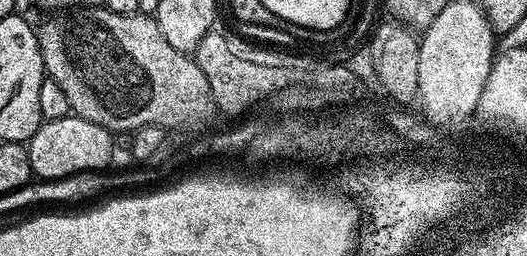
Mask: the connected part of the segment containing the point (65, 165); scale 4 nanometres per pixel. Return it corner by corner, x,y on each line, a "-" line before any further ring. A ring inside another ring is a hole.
73,114
65,115
47,119
29,138
26,156
30,159
31,173
39,181
59,180
77,172
96,172
105,169
114,156
115,137
110,130

